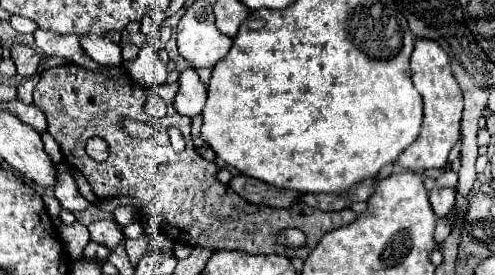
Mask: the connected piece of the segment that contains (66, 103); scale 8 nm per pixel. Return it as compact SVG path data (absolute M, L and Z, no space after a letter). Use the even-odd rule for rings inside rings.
M67 63L61 67L51 67L45 69L41 73L41 81L35 87L35 105L39 105L45 111L47 117L47 131L57 139L57 143L61 145L63 157L65 161L79 169L87 181L91 183L93 191L97 197L105 199L105 197L121 197L121 195L129 195L135 199L137 205L141 205L141 219L145 221L149 215L155 217L157 221L157 231L167 235L169 239L173 239L175 243L187 243L193 247L205 247L205 249L237 249L237 251L245 251L251 255L257 253L279 253L279 255L287 255L287 257L301 257L305 259L311 249L319 243L319 239L329 231L329 229L337 229L343 227L351 221L355 221L357 213L351 209L343 209L343 211L321 211L315 207L309 207L307 203L295 203L289 209L275 209L275 207L265 207L265 205L255 205L249 201L243 201L243 197L239 197L229 185L223 185L221 181L217 181L215 173L217 173L217 165L211 161L205 161L193 147L191 141L191 119L179 115L173 109L173 97L177 93L177 83L171 85L159 85L159 87L141 87L135 85L131 81L129 75L123 77L105 77L101 73L83 69L75 63ZM123 119L137 119L137 121L145 121L149 123L149 127L155 129L155 135L151 139L133 139L123 131ZM169 125L177 125L187 141L185 149L181 153L173 151L167 129ZM91 137L103 137L109 145L109 157L105 163L97 163L93 161L87 153L85 153L85 145ZM287 229L299 229L305 233L305 245L303 247L285 247L277 241L277 235Z

